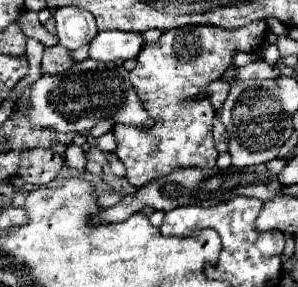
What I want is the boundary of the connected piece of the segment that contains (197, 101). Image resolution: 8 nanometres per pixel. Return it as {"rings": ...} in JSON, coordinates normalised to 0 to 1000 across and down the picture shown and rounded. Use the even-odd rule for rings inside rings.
{"rings":[[[862,70],[842,77],[802,105],[748,105],[721,91],[628,91],[628,98],[587,98],[560,105],[527,146],[487,153],[480,174],[460,195],[460,230],[433,251],[433,279],[466,328],[487,383],[500,404],[520,418],[513,446],[453,446],[453,439],[419,439],[393,432],[379,446],[386,488],[393,488],[393,551],[419,571],[426,585],[426,634],[446,641],[453,655],[493,648],[507,627],[527,627],[540,613],[560,613],[587,599],[587,585],[721,585],[728,557],[728,523],[715,502],[715,460],[708,460],[708,425],[715,425],[715,376],[695,341],[681,341],[681,314],[695,307],[701,286],[728,279],[748,265],[748,251],[782,230],[782,188],[789,181],[856,181],[889,153],[896,125],[896,77]]]}

